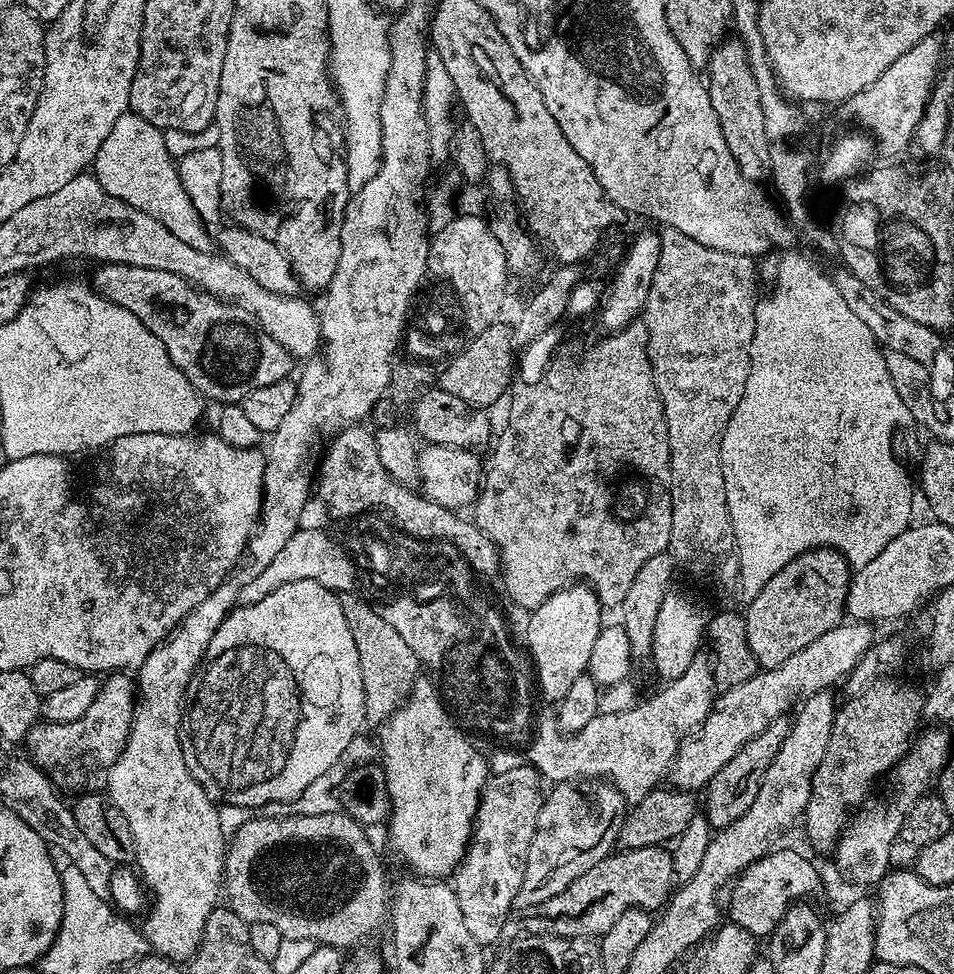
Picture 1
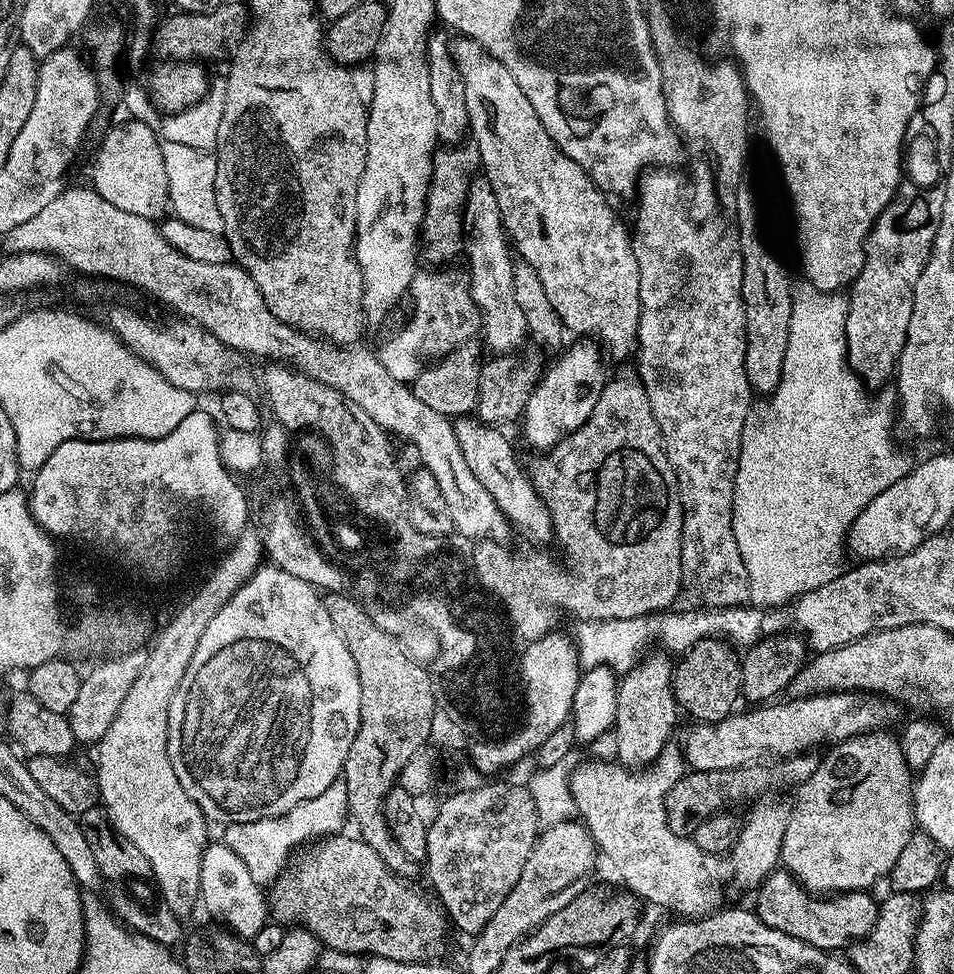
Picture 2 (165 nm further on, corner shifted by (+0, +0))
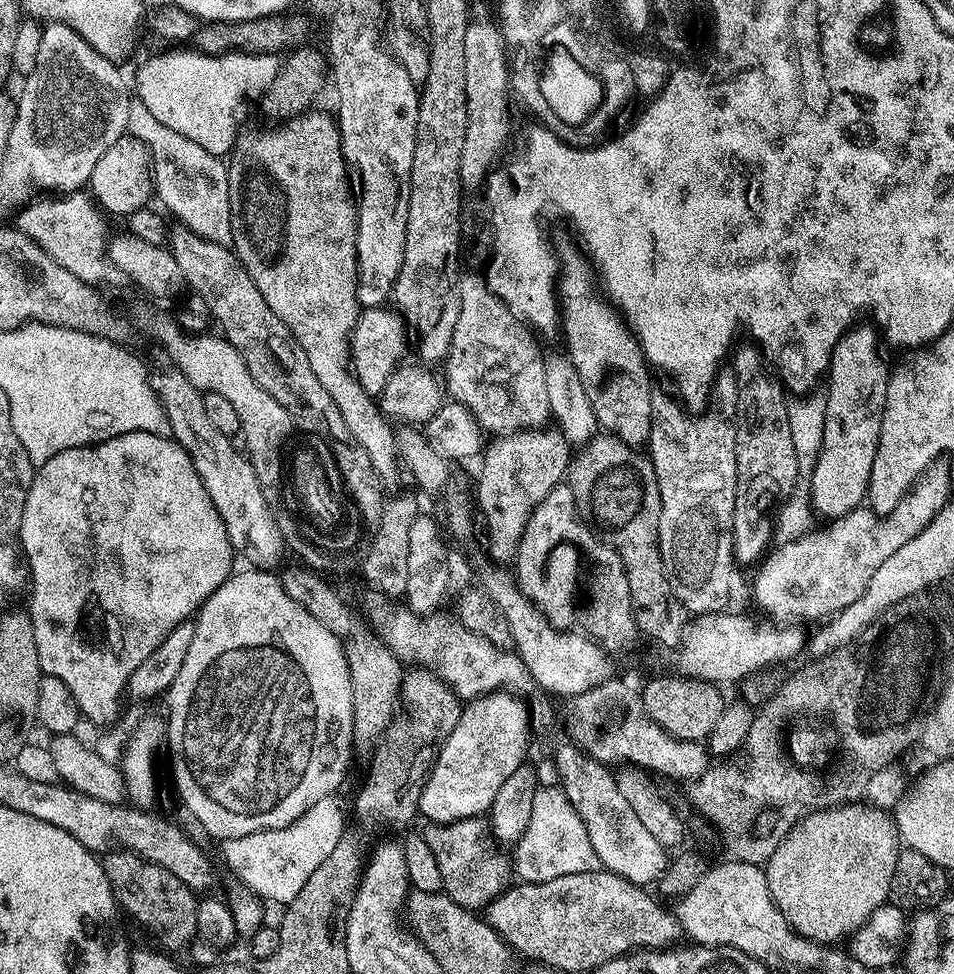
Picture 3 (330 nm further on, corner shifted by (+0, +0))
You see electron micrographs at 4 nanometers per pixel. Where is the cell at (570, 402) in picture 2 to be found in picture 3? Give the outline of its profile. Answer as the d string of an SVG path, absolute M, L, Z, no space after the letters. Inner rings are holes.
M548 426L543 430L521 430L501 435L482 453L480 477L476 480L474 504L484 515L488 544L497 561L515 561L524 526L532 512L565 479L574 452L560 429Z

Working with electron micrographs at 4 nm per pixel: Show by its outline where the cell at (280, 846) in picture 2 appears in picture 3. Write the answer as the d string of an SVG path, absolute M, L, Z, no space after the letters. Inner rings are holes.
M335 795L318 798L306 814L285 828L262 830L223 841L224 860L233 874L245 884L241 885L261 901L273 900L279 906L290 903L298 890L306 886L310 874L314 874L314 870L318 870L322 861L332 853L334 846L338 846L338 838L342 838L346 831L344 808L336 799Z

